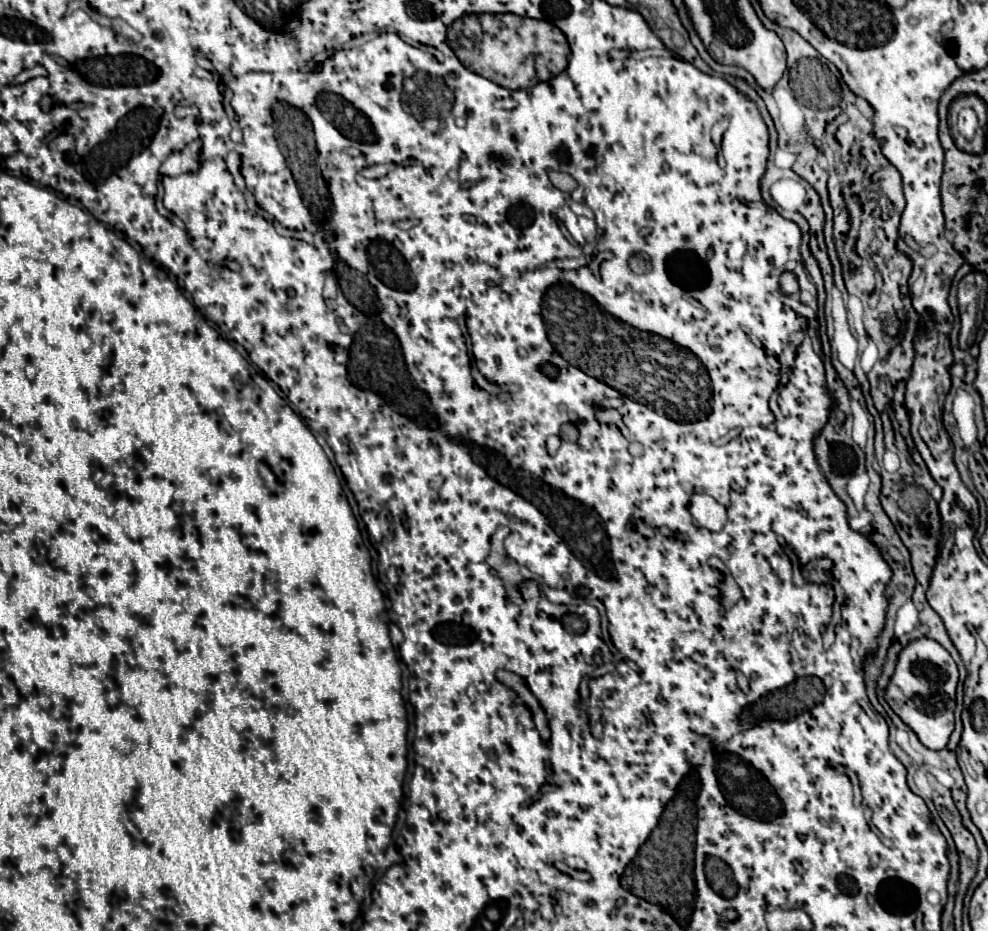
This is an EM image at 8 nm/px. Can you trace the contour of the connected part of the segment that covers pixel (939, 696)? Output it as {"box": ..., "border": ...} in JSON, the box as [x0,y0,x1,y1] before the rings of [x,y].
{"box":[886,638,958,750],"border":[[[920,638],[900,652],[896,672],[886,690],[886,700],[892,710],[916,732],[926,748],[940,750],[948,746],[948,738],[954,730],[956,686],[958,668],[948,650],[936,640]]]}

